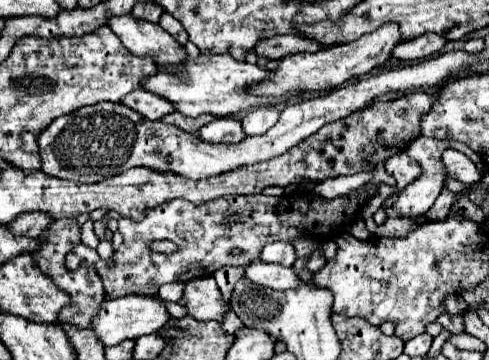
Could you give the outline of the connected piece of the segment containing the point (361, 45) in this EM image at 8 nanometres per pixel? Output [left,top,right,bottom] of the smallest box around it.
[254,24,402,96]

